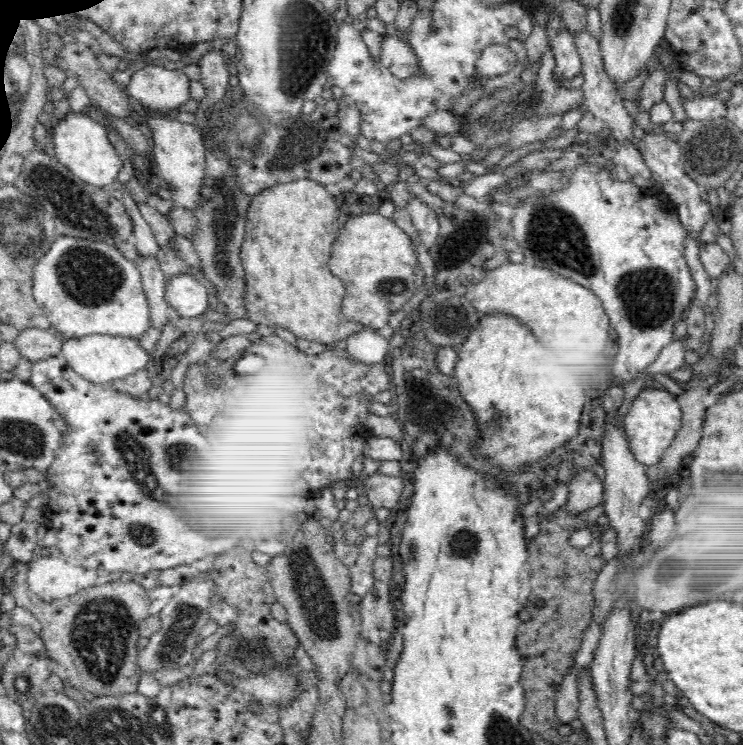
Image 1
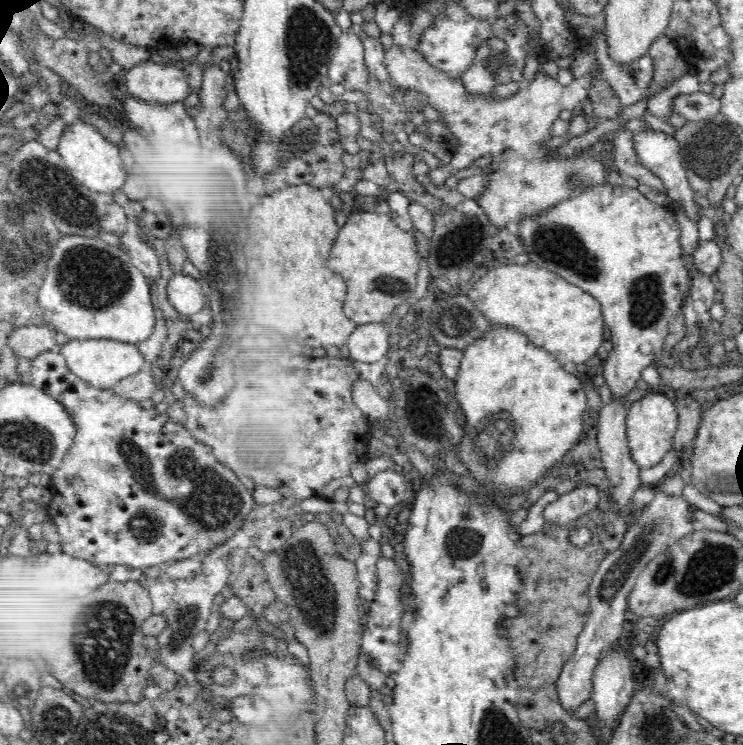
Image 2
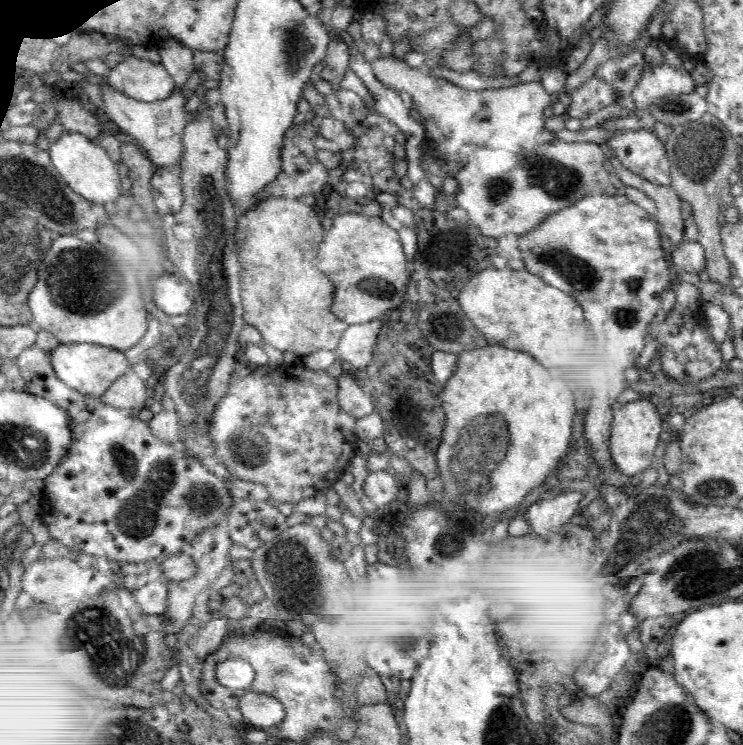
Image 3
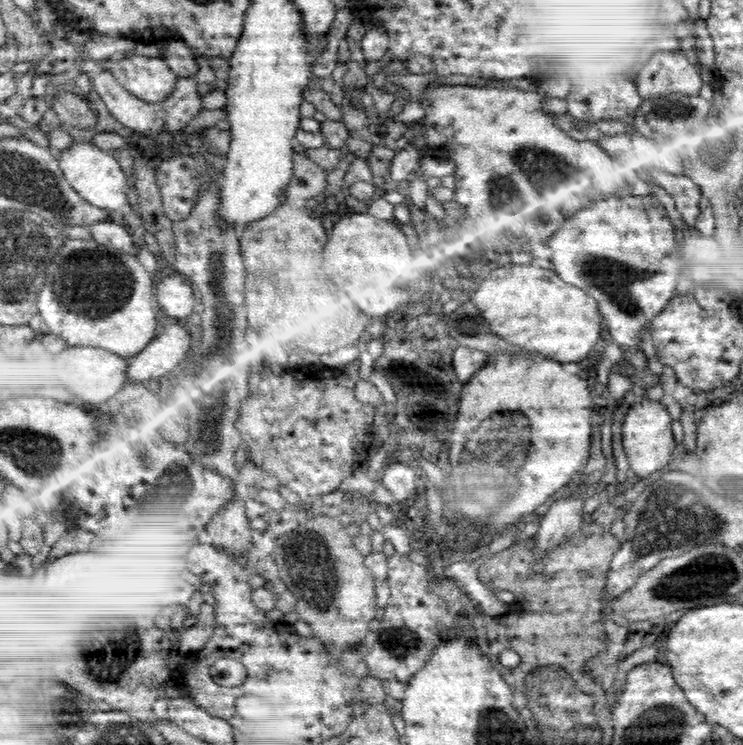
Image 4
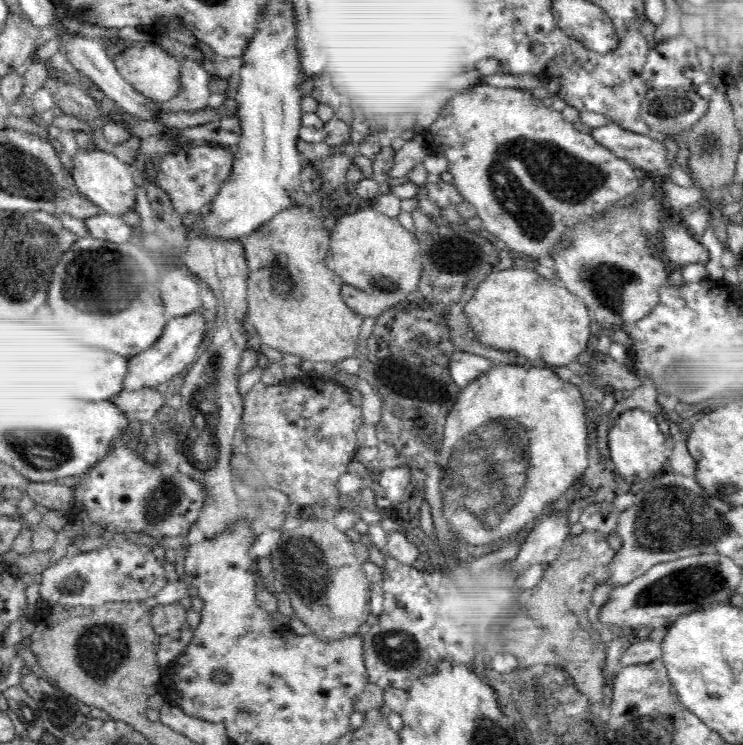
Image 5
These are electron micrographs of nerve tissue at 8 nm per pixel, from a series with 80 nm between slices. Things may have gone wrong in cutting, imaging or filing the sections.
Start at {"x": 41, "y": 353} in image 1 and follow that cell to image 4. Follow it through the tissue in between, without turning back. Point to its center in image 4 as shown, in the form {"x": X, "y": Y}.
{"x": 12, "y": 340}

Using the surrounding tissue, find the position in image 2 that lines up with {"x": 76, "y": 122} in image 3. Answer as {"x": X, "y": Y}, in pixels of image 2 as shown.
{"x": 88, "y": 120}

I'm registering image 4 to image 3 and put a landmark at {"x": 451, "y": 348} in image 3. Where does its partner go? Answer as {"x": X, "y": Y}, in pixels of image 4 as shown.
{"x": 469, "y": 343}

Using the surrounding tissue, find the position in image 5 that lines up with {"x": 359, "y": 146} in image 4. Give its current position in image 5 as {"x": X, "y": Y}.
{"x": 365, "y": 143}

